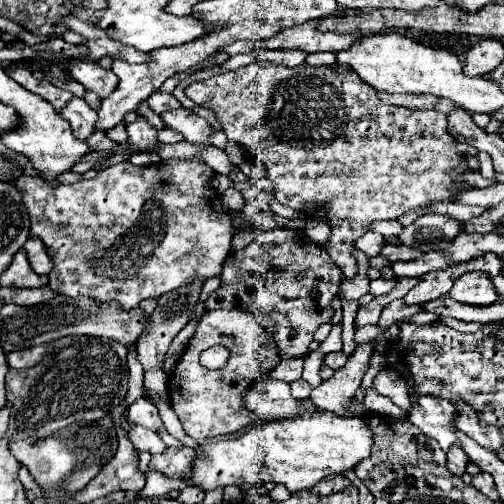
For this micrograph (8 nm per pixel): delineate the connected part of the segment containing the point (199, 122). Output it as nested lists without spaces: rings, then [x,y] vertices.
[[[175,109],[175,111],[165,111],[161,113],[165,125],[173,131],[179,131],[185,135],[185,141],[189,143],[203,143],[209,145],[209,135],[211,135],[211,125],[195,115],[191,109]]]

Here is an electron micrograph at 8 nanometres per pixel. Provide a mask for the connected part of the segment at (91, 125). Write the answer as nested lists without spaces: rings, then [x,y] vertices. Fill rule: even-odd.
[[[73,97],[67,107],[61,111],[61,117],[73,127],[73,135],[79,141],[85,141],[89,135],[95,133],[95,111],[83,101]]]

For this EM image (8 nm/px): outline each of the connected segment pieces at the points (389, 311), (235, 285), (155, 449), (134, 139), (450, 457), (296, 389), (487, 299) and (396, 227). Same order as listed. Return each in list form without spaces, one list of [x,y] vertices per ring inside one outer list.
[[[397,299],[397,301],[389,303],[387,309],[383,309],[383,315],[381,315],[381,319],[379,319],[379,325],[381,325],[383,329],[387,329],[387,327],[391,327],[395,321],[401,321],[401,319],[405,319],[405,317],[411,317],[411,315],[415,315],[415,313],[419,313],[419,311],[423,311],[419,305],[407,305],[407,303],[403,303],[403,299]]]
[[[293,229],[261,231],[257,239],[249,243],[245,249],[231,251],[227,259],[223,261],[223,271],[219,279],[221,279],[221,285],[207,297],[205,309],[247,309],[251,311],[257,317],[257,321],[275,337],[275,343],[281,349],[281,359],[299,357],[309,351],[309,343],[313,341],[313,331],[319,325],[329,323],[335,313],[331,301],[337,297],[339,285],[341,285],[339,267],[331,263],[329,255],[309,237],[305,237],[303,231],[293,231]]]
[[[133,425],[133,427],[131,427],[129,439],[131,439],[131,443],[133,443],[133,447],[135,447],[137,451],[147,451],[147,453],[151,453],[151,455],[155,455],[155,453],[165,453],[165,451],[167,451],[167,447],[165,447],[165,443],[161,441],[161,437],[159,437],[157,433],[153,433],[153,431],[141,427],[141,425]]]
[[[139,117],[135,123],[127,125],[129,143],[137,151],[149,151],[157,143],[157,129],[153,129],[145,117]]]
[[[451,447],[449,449],[449,453],[447,453],[447,465],[449,465],[449,469],[455,475],[463,477],[467,463],[469,463],[469,459],[467,459],[467,455],[463,455],[463,449],[461,447]]]
[[[302,378],[291,383],[290,388],[292,390],[292,397],[296,400],[307,399],[313,390],[313,387]]]
[[[471,271],[455,279],[451,287],[451,299],[471,305],[491,305],[497,301],[497,291],[487,275],[481,271]]]
[[[377,221],[375,227],[371,227],[371,229],[381,233],[383,237],[393,237],[393,235],[399,235],[399,231],[403,231],[399,221]]]

